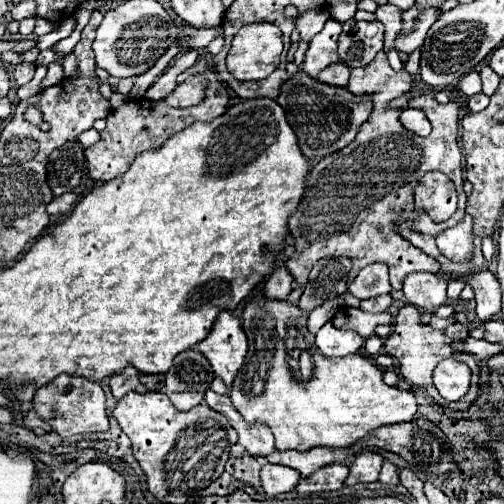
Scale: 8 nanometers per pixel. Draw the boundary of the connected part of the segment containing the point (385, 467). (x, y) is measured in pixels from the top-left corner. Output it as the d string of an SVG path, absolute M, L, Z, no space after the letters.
M384 460L384 464L382 464L382 472L380 472L378 480L380 480L382 484L390 484L390 486L400 484L400 480L398 480L398 468L396 468L390 460Z

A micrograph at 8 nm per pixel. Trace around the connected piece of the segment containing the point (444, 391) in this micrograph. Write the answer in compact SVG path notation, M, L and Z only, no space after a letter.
M447 358L439 362L433 373L433 383L440 396L448 402L460 400L470 388L470 368L464 362Z

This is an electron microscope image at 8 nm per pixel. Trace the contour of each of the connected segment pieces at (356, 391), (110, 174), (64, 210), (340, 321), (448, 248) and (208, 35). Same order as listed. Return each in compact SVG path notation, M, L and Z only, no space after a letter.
M264 294L254 296L242 314L242 328L248 336L248 354L246 360L234 378L230 398L236 410L248 420L264 420L276 440L278 450L312 450L316 446L328 448L344 448L352 446L368 432L398 422L410 422L416 414L416 400L414 394L408 390L398 390L394 386L384 384L382 370L368 360L366 356L352 354L346 358L326 358L320 354L316 346L310 348L294 348L294 318L306 318L296 304L288 300L268 300Z
M212 82L212 90L208 96L208 104L198 104L198 108L170 108L164 102L150 102L150 100L126 100L124 106L112 110L106 118L106 128L100 132L100 140L84 150L88 176L98 182L112 180L114 176L126 172L132 160L146 152L160 148L172 134L188 128L192 122L212 122L214 118L222 116L228 110L230 92L220 82Z
M66 192L64 196L58 196L48 204L48 214L68 214L74 208L76 200L78 200L76 194Z
M340 308L332 324L340 330L354 330L366 340L374 334L374 328L378 324L392 324L392 314L390 312L368 314L368 312L362 312L360 308Z
M466 214L454 228L437 236L435 242L439 251L449 260L457 263L468 261L474 250L472 217Z
M214 28L214 30L192 30L188 34L186 48L206 48L218 34L220 34L220 28Z

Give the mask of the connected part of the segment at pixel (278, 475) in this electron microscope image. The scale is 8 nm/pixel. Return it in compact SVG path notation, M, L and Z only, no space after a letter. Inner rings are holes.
M266 462L260 472L260 484L268 496L276 496L282 492L290 492L296 488L300 474L286 466L276 466Z

